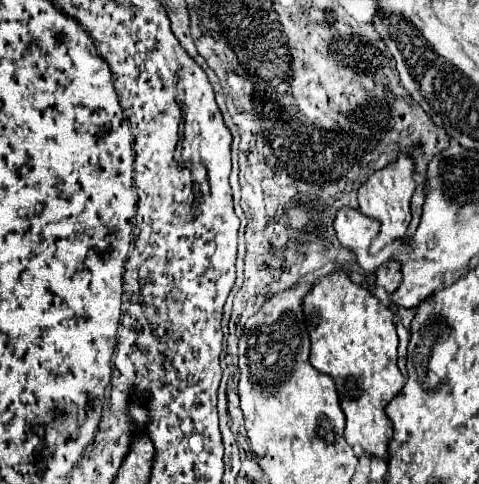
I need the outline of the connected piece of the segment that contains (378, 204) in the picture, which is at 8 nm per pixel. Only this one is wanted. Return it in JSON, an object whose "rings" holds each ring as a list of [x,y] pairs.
{"rings":[[[399,152],[395,162],[391,162],[385,168],[373,172],[371,178],[359,188],[359,210],[365,216],[375,218],[375,220],[381,222],[381,232],[379,232],[379,236],[375,240],[375,244],[379,248],[383,248],[385,244],[405,236],[407,226],[411,222],[409,202],[411,202],[411,196],[413,196],[415,188],[417,188],[417,182],[415,182],[415,162],[411,160],[411,156],[407,152]]]}

